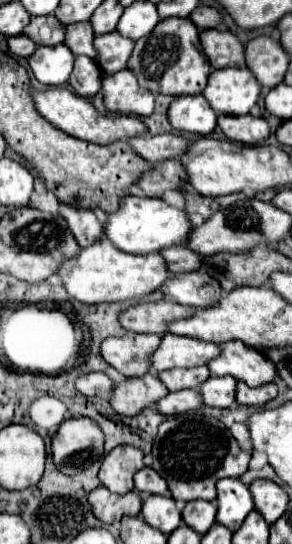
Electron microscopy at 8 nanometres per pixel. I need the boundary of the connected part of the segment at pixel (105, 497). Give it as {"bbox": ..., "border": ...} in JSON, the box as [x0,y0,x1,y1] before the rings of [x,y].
{"bbox":[89,486,141,524],"border":[[[99,486],[89,494],[89,502],[93,504],[93,514],[105,522],[111,524],[113,520],[121,520],[123,516],[137,516],[141,512],[141,498],[137,492],[127,492],[123,496],[113,494],[105,486]]]}

